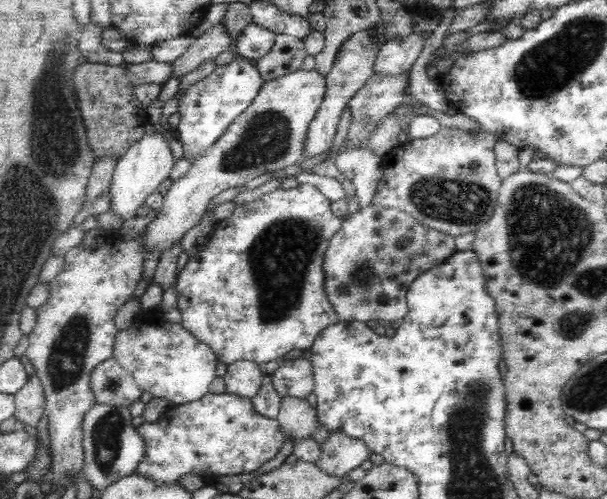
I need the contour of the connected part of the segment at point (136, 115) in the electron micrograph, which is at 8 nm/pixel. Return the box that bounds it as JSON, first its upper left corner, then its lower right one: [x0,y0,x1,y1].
[72,60,171,162]

